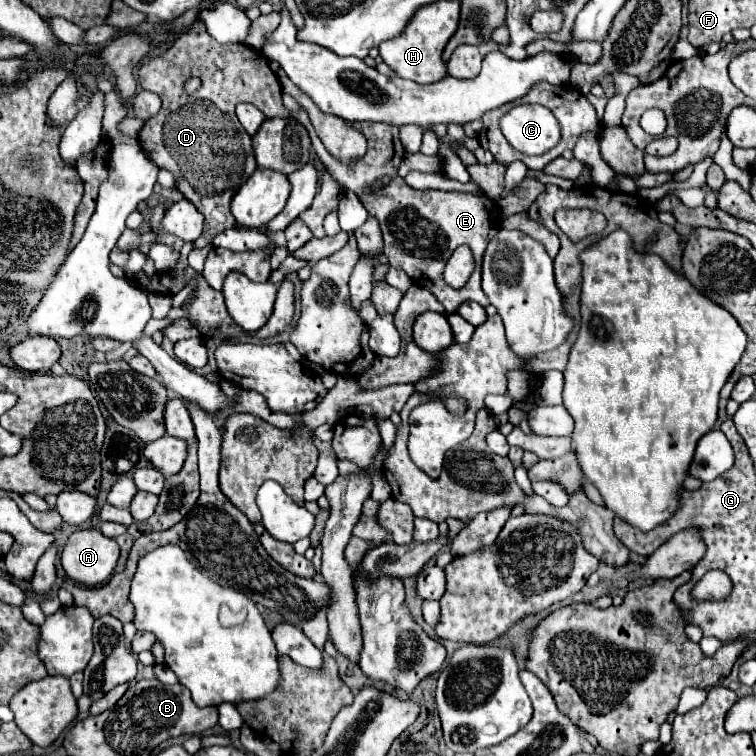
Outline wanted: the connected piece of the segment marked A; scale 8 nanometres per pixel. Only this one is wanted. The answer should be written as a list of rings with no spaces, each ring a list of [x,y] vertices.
[[[98,529],[74,531],[62,551],[62,567],[66,575],[82,585],[102,585],[118,563],[120,549],[114,539],[104,537]]]

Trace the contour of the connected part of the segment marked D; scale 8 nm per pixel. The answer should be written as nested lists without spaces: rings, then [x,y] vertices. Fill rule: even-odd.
[[[196,21],[188,33],[180,35],[172,49],[148,61],[138,71],[142,89],[156,93],[162,99],[162,109],[150,117],[140,131],[142,149],[156,161],[160,169],[168,169],[176,179],[176,189],[204,213],[204,233],[194,241],[194,249],[212,245],[212,239],[236,227],[236,219],[230,213],[230,199],[244,183],[246,161],[248,177],[256,169],[252,139],[242,129],[234,107],[242,101],[256,105],[266,117],[290,117],[280,105],[280,83],[268,67],[268,59],[242,43],[220,45],[216,43],[202,21]],[[198,77],[202,81],[196,93],[184,91],[184,81]]]

